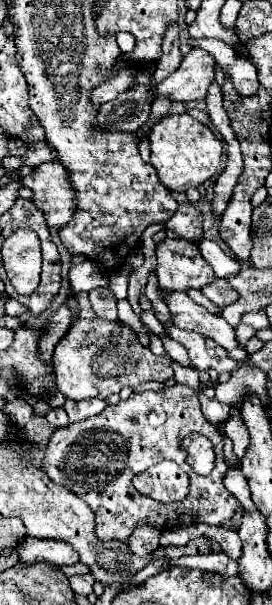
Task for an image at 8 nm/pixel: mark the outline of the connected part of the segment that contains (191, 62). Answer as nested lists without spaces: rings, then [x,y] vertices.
[[[193,47],[193,49],[183,57],[181,67],[179,67],[173,75],[169,75],[165,81],[161,81],[159,85],[155,85],[153,93],[155,93],[155,97],[167,93],[167,95],[171,95],[173,101],[195,101],[195,99],[205,97],[205,93],[207,93],[207,89],[209,89],[209,85],[211,85],[213,81],[215,81],[215,59],[213,59],[213,55],[207,53],[207,51],[201,49],[201,47]]]

